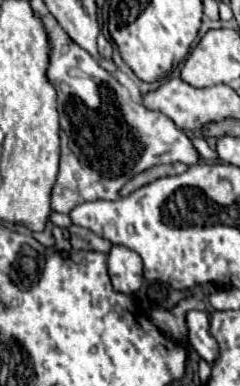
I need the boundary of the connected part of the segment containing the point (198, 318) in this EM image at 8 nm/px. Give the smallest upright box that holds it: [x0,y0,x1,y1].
[186,312,220,364]

